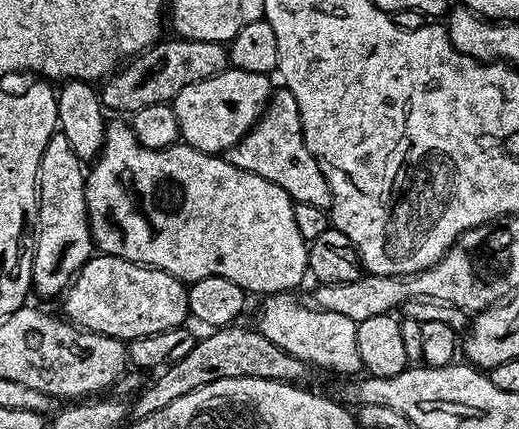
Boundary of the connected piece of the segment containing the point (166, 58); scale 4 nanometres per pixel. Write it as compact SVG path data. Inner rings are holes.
M180 37L162 38L160 41L134 55L120 69L100 84L99 94L103 108L132 113L147 105L172 104L179 89L207 81L219 73L230 70L229 49L226 44L215 41L191 41Z

